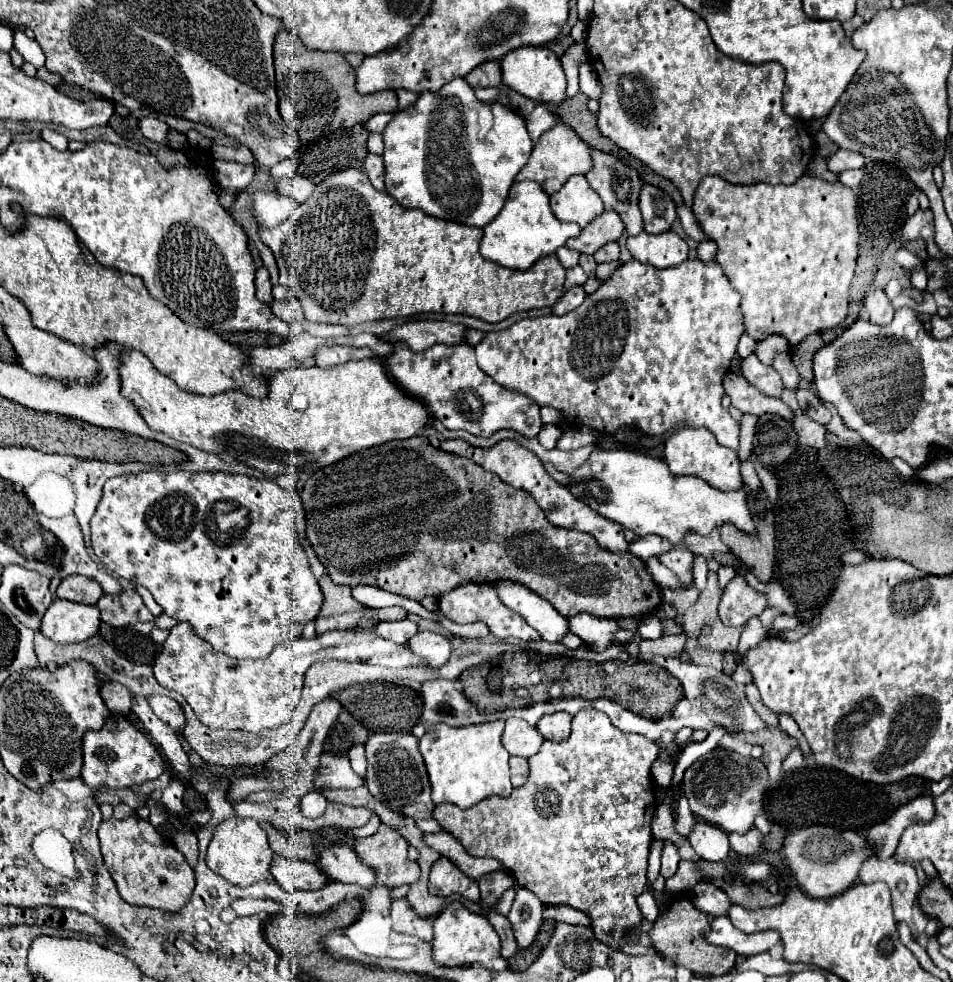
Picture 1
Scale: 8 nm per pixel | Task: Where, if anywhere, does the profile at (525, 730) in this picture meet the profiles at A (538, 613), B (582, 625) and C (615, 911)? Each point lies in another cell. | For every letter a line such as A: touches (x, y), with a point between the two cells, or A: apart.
A: apart
B: apart
C: touches (537, 750)

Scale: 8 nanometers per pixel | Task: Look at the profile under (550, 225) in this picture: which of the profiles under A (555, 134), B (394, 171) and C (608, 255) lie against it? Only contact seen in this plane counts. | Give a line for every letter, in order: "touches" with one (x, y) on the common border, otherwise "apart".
A: touches (536, 182)
B: touches (501, 208)
C: apart

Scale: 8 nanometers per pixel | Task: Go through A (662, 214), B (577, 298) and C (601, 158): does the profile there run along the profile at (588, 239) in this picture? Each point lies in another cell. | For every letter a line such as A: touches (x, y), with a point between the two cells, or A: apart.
A: apart
B: apart
C: touches (619, 216)

